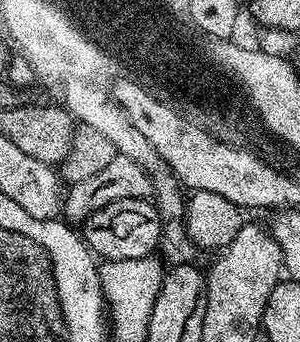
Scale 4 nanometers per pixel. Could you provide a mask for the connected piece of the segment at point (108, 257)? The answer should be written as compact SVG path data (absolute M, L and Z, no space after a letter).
M144 197L115 199L83 222L83 240L98 258L105 261L143 259L163 241L161 212L152 200Z

